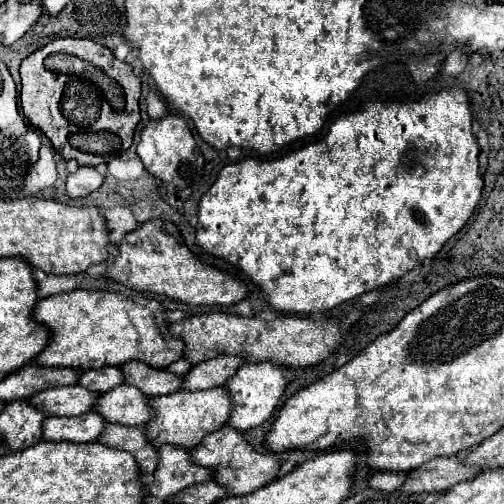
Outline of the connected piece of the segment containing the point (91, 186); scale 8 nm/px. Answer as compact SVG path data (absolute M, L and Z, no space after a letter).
M80 167L76 173L72 173L66 181L68 195L72 199L86 197L92 191L96 191L104 183L104 177L94 169L94 167Z

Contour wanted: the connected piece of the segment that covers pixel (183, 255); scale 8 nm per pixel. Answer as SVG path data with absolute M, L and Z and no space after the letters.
M148 219L134 231L126 233L118 243L118 255L106 269L104 277L124 287L166 295L186 305L232 305L246 297L246 285L242 281L202 263L194 253L190 253L176 225L166 223L164 219Z

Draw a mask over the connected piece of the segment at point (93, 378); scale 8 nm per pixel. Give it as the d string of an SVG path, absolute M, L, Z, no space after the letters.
M102 367L84 371L78 379L78 385L92 389L94 393L106 393L120 385L120 369L118 367Z

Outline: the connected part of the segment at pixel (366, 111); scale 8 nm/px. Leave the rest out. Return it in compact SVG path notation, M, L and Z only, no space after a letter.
M452 87L412 101L368 101L360 111L340 115L332 123L328 135L318 143L312 143L278 159L248 157L238 163L226 165L220 171L216 183L204 193L204 197L198 203L196 245L202 251L238 267L252 283L260 287L266 303L270 303L274 309L284 313L328 311L348 299L384 287L394 279L402 277L408 271L408 267L416 267L424 259L432 259L442 249L442 245L466 225L466 221L470 219L480 201L484 187L484 181L478 173L478 155L480 147L472 135L472 115L468 105L468 95L462 87Z

